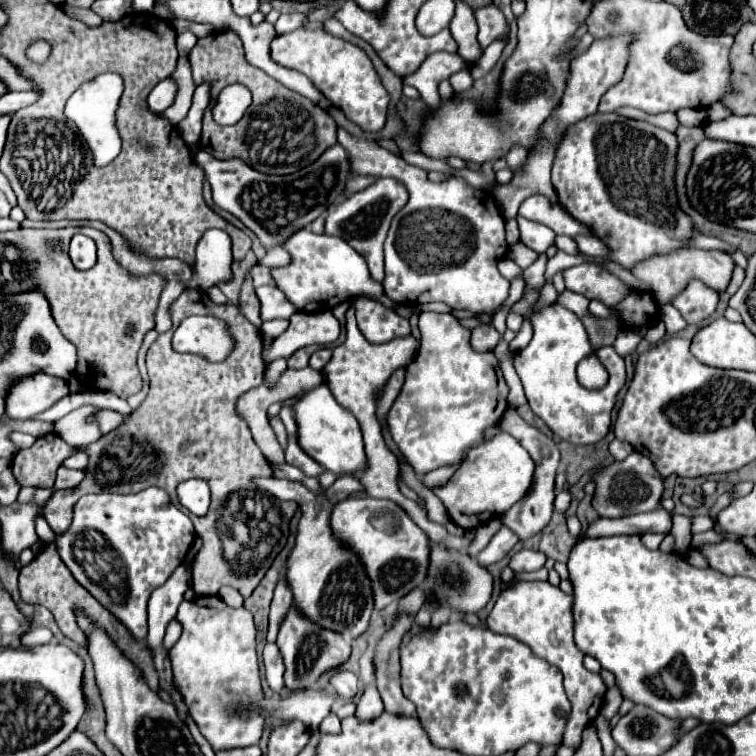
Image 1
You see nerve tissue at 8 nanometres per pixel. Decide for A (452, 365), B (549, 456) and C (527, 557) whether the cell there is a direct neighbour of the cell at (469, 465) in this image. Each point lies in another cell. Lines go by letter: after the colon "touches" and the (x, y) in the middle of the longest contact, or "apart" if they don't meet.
A: touches (469, 450)
B: touches (533, 470)
C: apart

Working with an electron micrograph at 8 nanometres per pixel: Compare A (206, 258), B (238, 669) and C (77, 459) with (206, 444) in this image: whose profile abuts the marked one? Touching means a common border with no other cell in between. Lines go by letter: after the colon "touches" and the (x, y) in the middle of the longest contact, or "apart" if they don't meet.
A: touches (197, 288)
B: touches (206, 595)
C: touches (87, 459)

